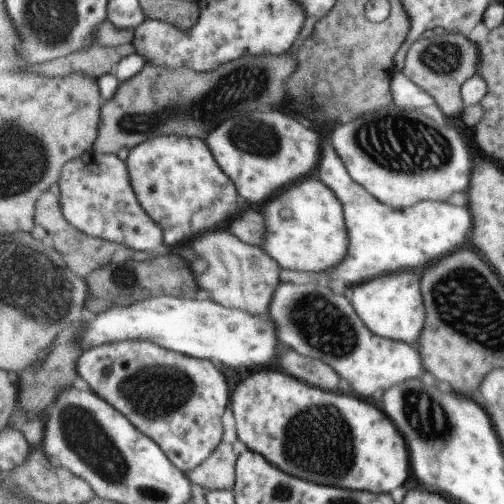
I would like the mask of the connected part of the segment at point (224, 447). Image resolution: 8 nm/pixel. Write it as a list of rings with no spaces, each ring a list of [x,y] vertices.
[[[223,441],[205,462],[202,462],[197,468],[187,473],[188,478],[191,482],[196,485],[201,485],[207,491],[233,490],[236,483],[236,469],[239,457],[235,455],[235,447],[236,446]]]

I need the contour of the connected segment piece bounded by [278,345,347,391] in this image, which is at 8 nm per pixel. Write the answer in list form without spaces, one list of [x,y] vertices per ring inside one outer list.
[[[283,345],[281,348],[283,348],[283,358],[278,358],[281,370],[287,370],[289,374],[295,374],[297,378],[303,378],[303,382],[311,382],[313,386],[323,386],[328,391],[347,389],[344,380],[329,364],[313,357],[301,356],[295,350],[285,350]]]

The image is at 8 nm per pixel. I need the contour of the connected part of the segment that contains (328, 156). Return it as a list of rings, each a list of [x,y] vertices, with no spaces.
[[[332,142],[322,144],[321,164],[316,172],[334,190],[344,206],[350,252],[341,265],[319,274],[322,284],[337,294],[348,295],[353,285],[409,268],[421,270],[467,242],[465,232],[471,230],[471,218],[463,204],[457,206],[454,203],[429,201],[427,198],[400,209],[388,207],[355,182],[331,144]]]

